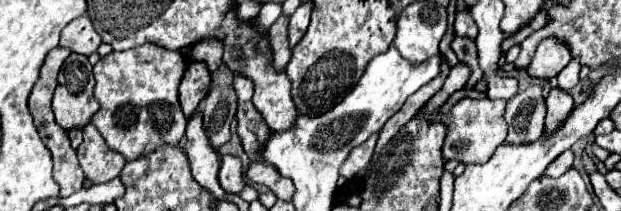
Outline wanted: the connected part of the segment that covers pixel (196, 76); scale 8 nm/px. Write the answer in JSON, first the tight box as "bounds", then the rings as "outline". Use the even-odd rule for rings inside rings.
{"bounds":[179,61,211,117],"outline":[[[191,61],[179,87],[179,99],[185,117],[193,115],[197,105],[207,97],[211,85],[211,71],[203,61]]]}

